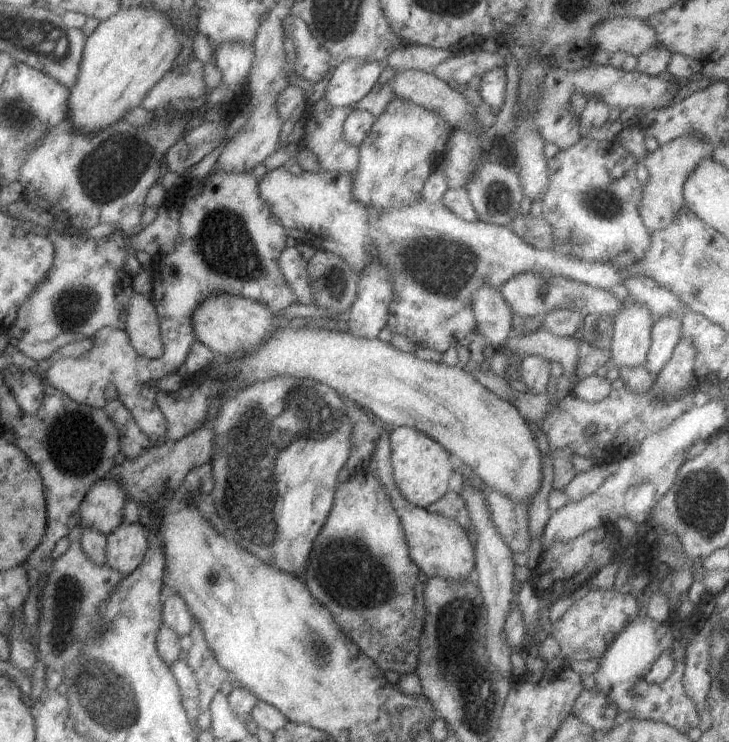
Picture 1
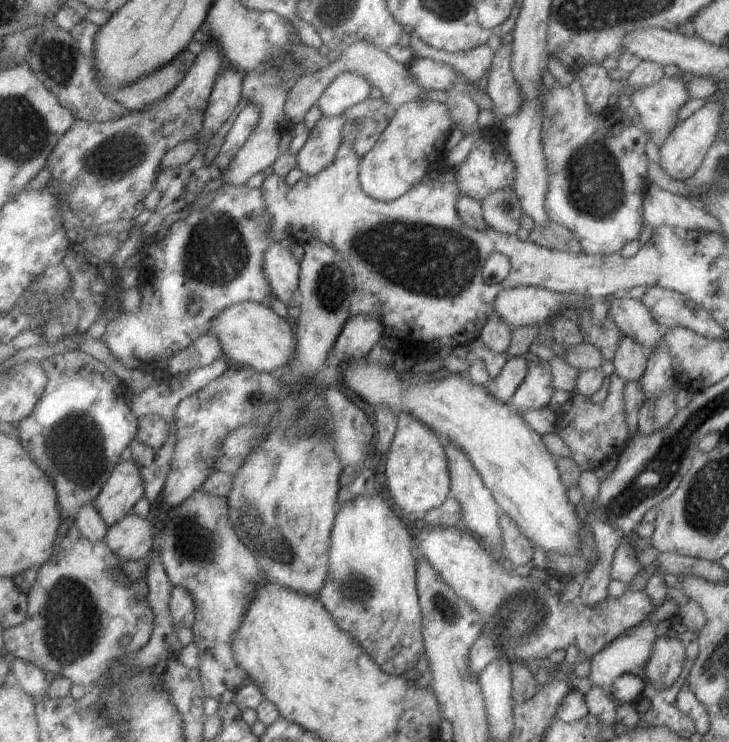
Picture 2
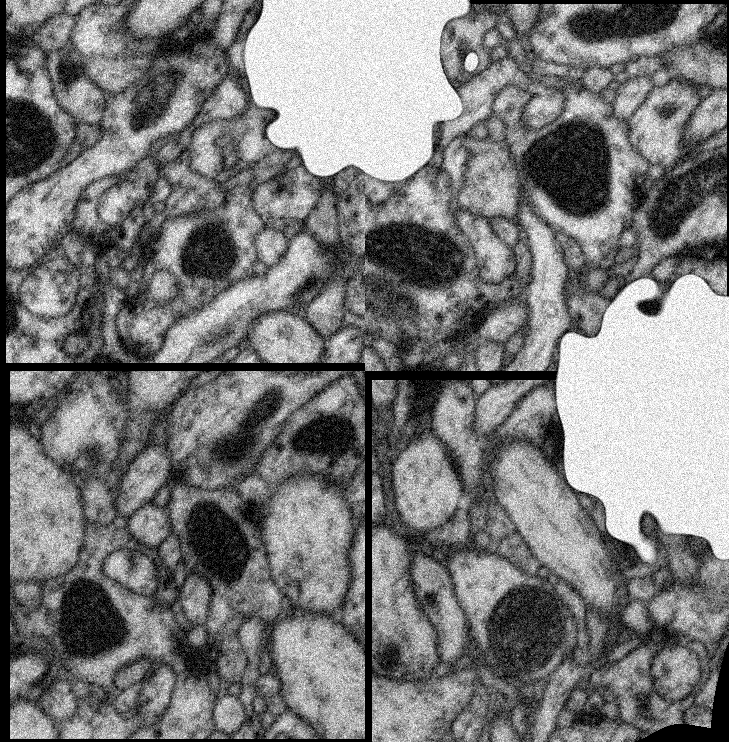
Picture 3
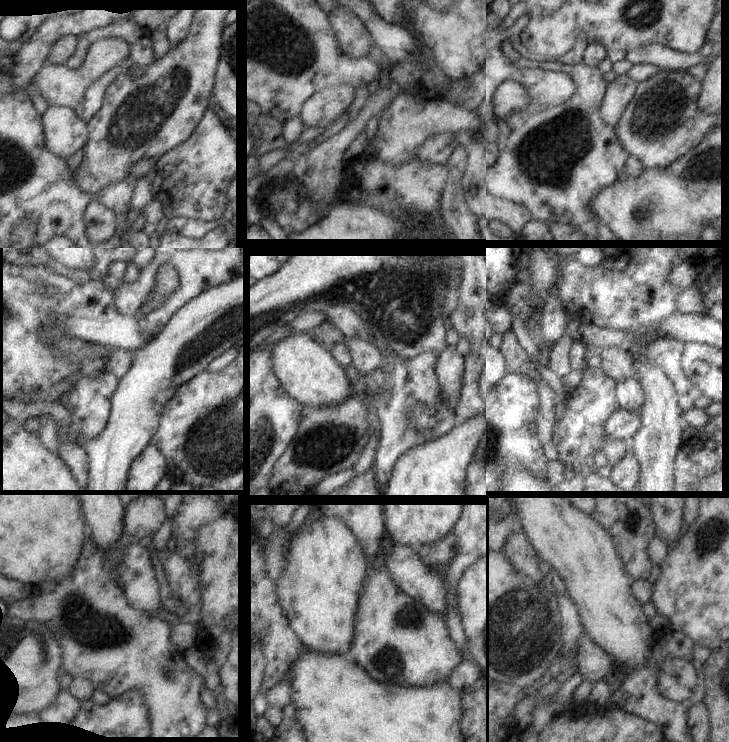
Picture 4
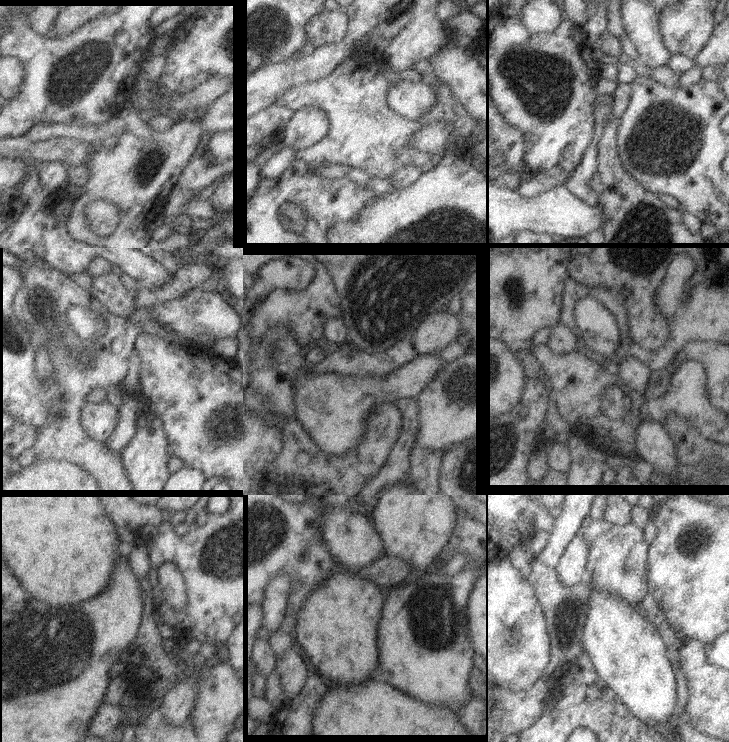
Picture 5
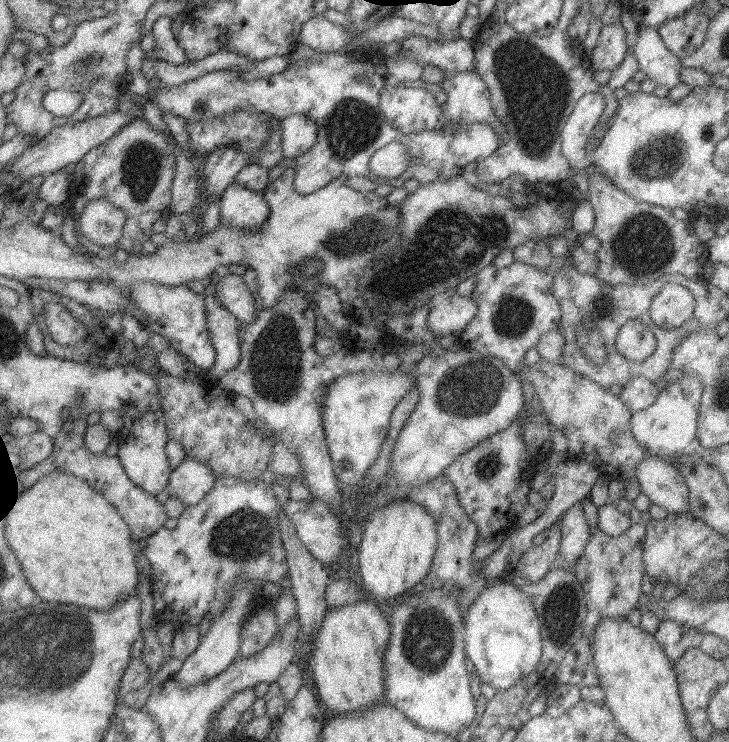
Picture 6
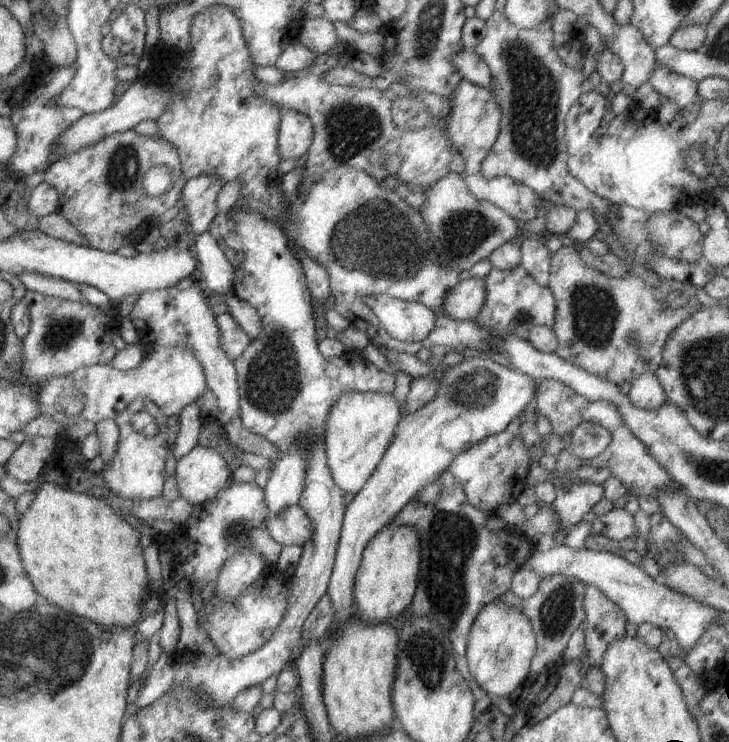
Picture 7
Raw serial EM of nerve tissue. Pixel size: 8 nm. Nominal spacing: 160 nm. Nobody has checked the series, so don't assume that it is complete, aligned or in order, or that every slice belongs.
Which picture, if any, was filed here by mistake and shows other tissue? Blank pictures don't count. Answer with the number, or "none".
none

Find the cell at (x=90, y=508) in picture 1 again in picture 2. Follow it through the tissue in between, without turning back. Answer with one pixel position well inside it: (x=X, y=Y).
(x=125, y=487)

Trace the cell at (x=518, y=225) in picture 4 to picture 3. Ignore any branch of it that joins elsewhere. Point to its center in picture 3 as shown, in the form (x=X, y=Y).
(x=491, y=187)

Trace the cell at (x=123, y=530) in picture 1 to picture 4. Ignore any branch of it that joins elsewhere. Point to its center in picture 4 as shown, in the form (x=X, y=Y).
(x=143, y=517)

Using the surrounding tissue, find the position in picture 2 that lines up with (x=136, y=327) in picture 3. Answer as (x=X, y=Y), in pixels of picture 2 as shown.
(x=130, y=335)

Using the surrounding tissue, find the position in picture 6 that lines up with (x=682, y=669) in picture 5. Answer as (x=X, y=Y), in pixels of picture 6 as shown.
(x=680, y=669)

